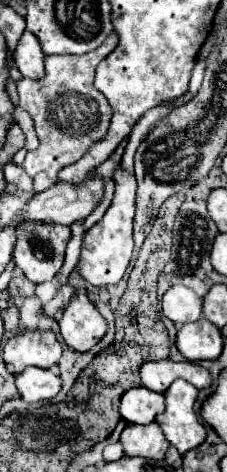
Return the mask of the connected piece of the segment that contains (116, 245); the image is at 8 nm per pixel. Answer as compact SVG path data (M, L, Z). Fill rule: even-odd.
M116 167L114 181L116 181L116 193L114 193L112 205L108 207L104 217L92 229L86 231L84 241L82 241L80 261L78 261L82 277L96 287L112 285L122 279L122 275L130 263L130 255L132 255L132 247L134 247L132 217L134 217L134 199L136 199L136 179L134 179L134 175L122 171L122 167Z

